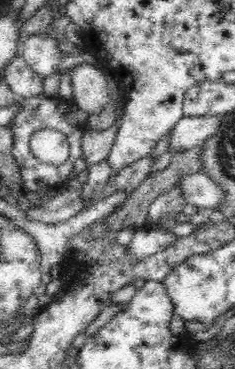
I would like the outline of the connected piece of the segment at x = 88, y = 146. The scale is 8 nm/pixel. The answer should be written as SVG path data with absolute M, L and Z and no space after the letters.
M122 116L115 120L115 122L105 130L94 130L88 126L84 127L82 138L83 156L87 161L87 169L102 163L109 157L110 151L116 139L116 133L120 129L122 123Z

